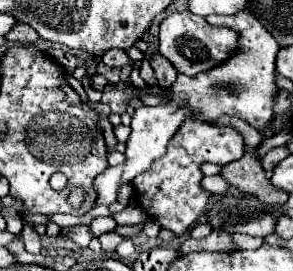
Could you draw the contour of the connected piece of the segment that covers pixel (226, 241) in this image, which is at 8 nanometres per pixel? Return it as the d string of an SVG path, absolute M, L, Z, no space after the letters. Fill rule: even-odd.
M211 231L209 237L205 239L187 239L179 253L181 255L187 255L187 253L193 253L193 251L231 251L235 245L233 241L233 235L227 233L227 231Z

